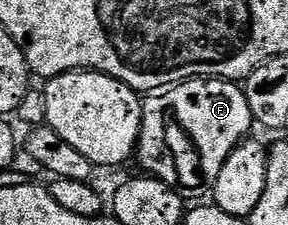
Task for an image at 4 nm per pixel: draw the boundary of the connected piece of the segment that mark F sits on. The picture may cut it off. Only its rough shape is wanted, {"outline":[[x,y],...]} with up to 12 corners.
{"outline":[[221,77],[143,100],[136,161],[183,198],[213,190],[255,125]]}

